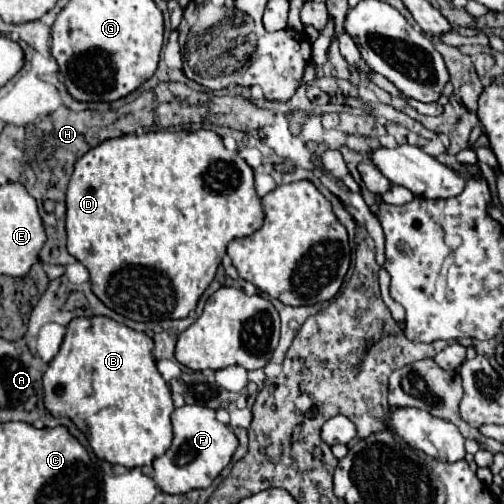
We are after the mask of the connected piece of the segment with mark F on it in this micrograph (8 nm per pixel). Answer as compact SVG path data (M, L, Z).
M184 405L172 413L174 441L170 449L154 461L154 481L156 485L170 495L188 493L192 489L206 489L220 475L220 471L230 463L238 439L228 425L216 421L214 411L200 405Z

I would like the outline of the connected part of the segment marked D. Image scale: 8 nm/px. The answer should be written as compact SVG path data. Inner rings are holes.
M148 131L142 135L124 135L118 139L108 139L100 143L98 147L90 149L82 159L76 161L74 173L66 192L66 233L67 233L67 250L72 257L76 257L90 273L90 283L94 295L112 311L118 315L124 315L132 321L164 321L164 319L184 319L188 317L204 293L204 289L212 283L218 265L222 263L222 257L226 255L226 247L232 239L238 237L248 237L254 231L262 227L264 221L264 211L260 205L260 197L254 191L254 175L252 167L240 159L236 153L228 151L222 145L222 139L214 131ZM142 269L152 269L156 275L140 275Z

